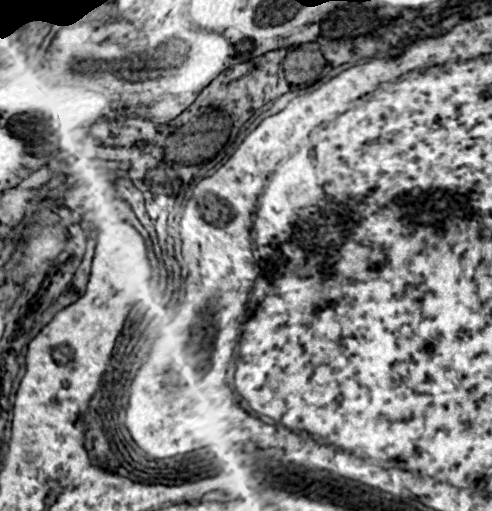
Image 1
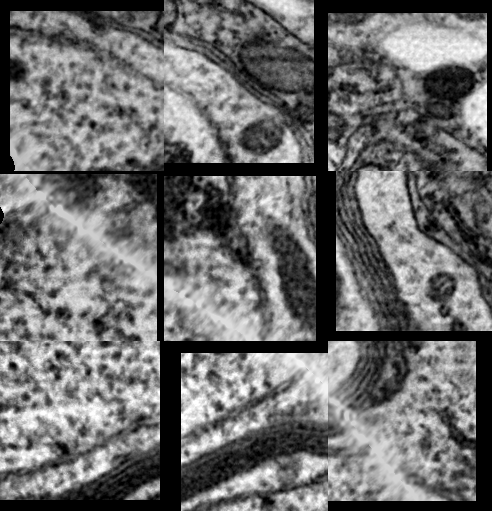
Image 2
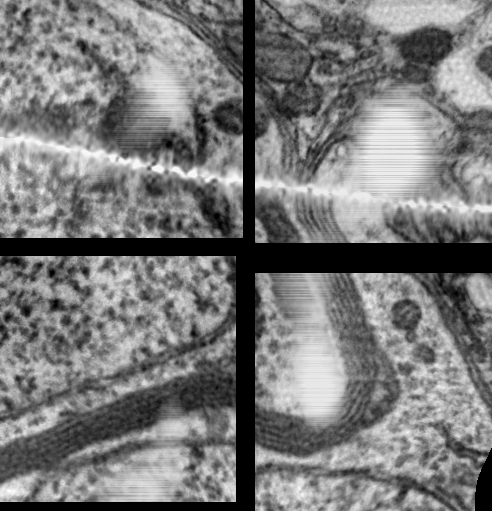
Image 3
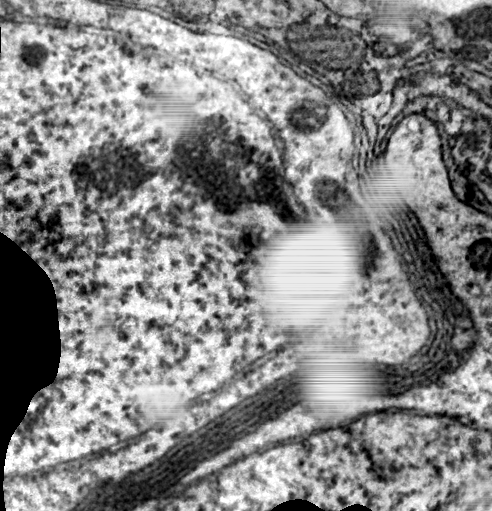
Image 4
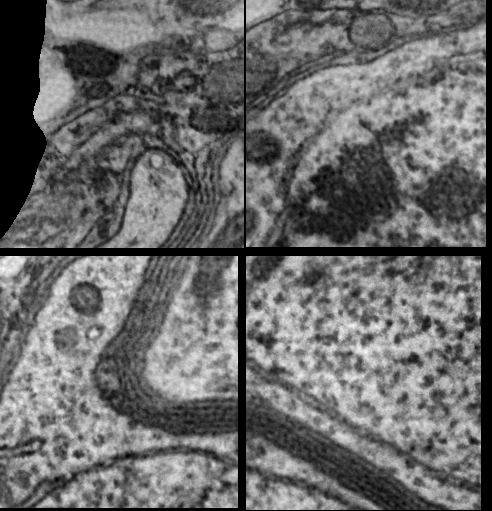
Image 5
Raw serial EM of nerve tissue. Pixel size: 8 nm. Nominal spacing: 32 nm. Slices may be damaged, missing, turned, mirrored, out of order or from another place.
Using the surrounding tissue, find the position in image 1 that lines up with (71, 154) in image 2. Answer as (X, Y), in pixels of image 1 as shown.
(437, 169)

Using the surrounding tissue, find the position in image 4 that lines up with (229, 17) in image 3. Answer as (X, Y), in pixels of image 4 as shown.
(286, 20)

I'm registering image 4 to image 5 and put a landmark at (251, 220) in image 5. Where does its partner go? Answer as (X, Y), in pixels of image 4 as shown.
(317, 189)

